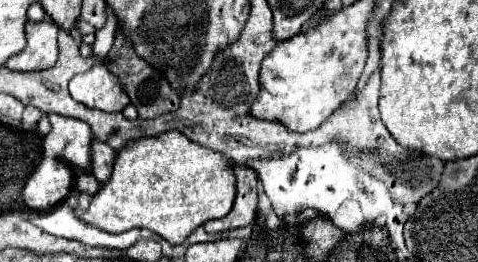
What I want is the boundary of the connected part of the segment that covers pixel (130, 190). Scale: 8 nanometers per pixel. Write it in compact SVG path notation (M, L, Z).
M177 129L167 131L159 137L131 139L117 151L113 173L109 181L103 183L101 189L91 197L89 209L75 207L75 215L81 221L109 233L123 233L129 229L149 229L167 239L171 245L181 245L205 221L219 219L231 211L235 199L235 177L231 167L233 163L229 159L225 159L219 153L211 153L207 147L195 145Z

